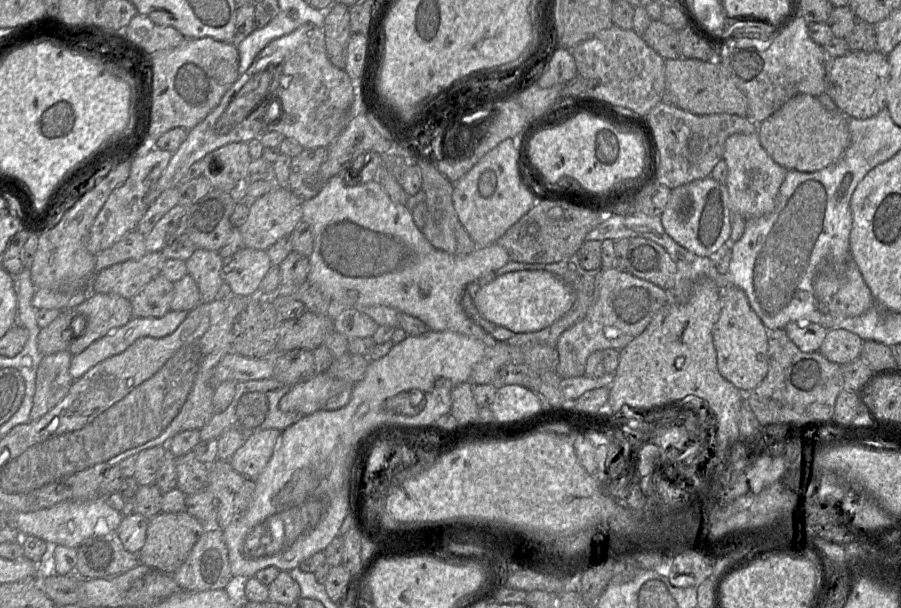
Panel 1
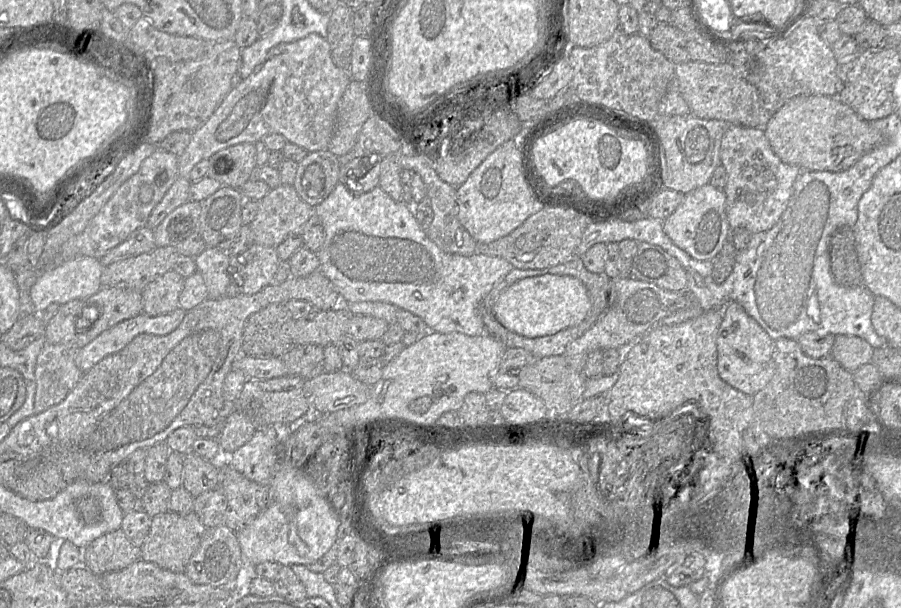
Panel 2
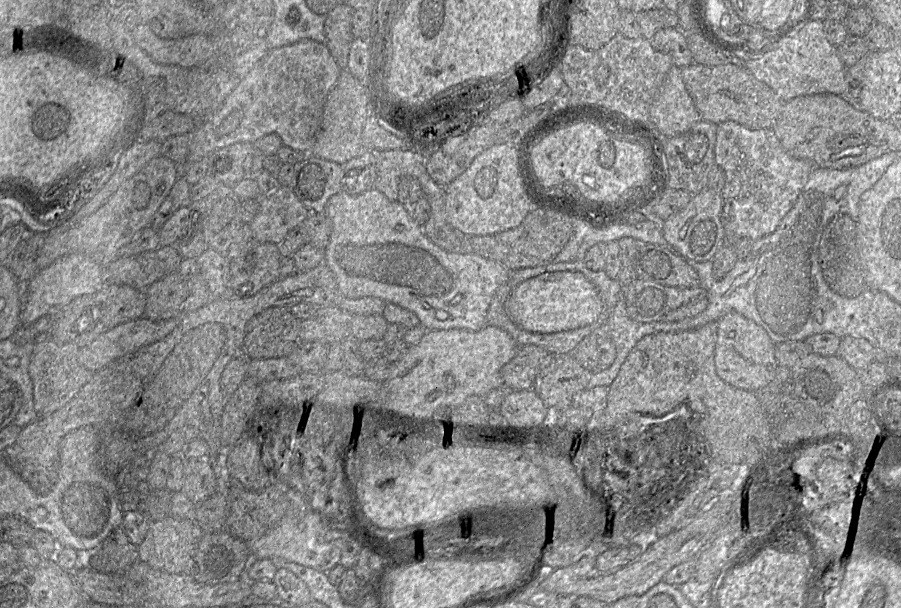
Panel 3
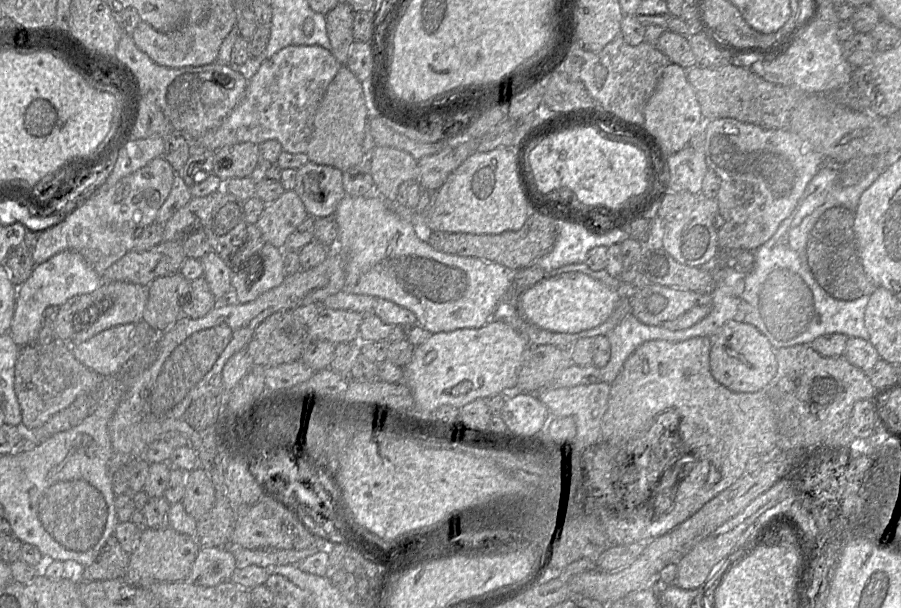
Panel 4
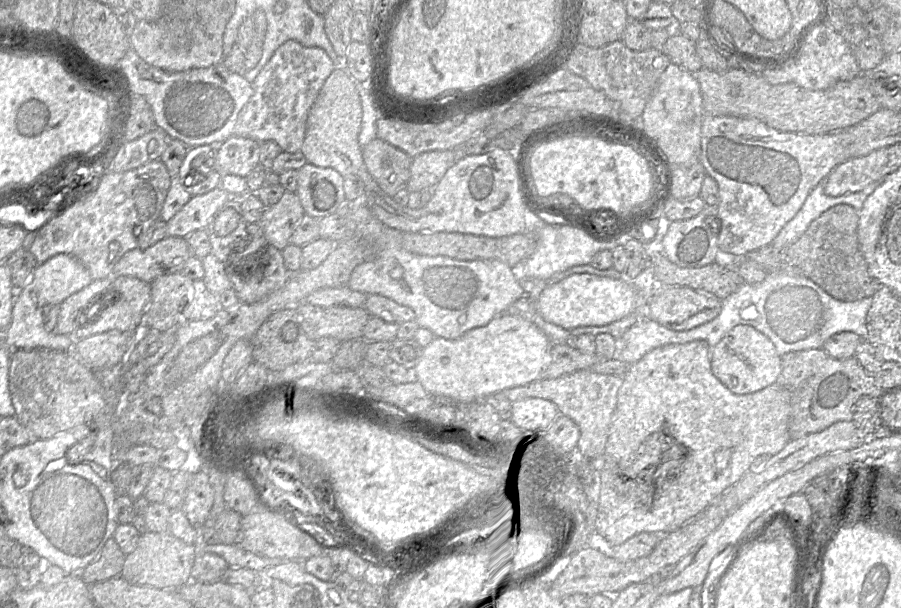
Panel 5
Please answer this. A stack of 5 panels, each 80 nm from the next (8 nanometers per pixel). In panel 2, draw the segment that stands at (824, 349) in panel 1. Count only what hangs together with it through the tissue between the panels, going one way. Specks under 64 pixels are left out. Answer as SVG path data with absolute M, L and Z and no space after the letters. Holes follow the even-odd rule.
M836 335L831 355L843 368L855 372L860 366L871 362L874 348L857 336Z

